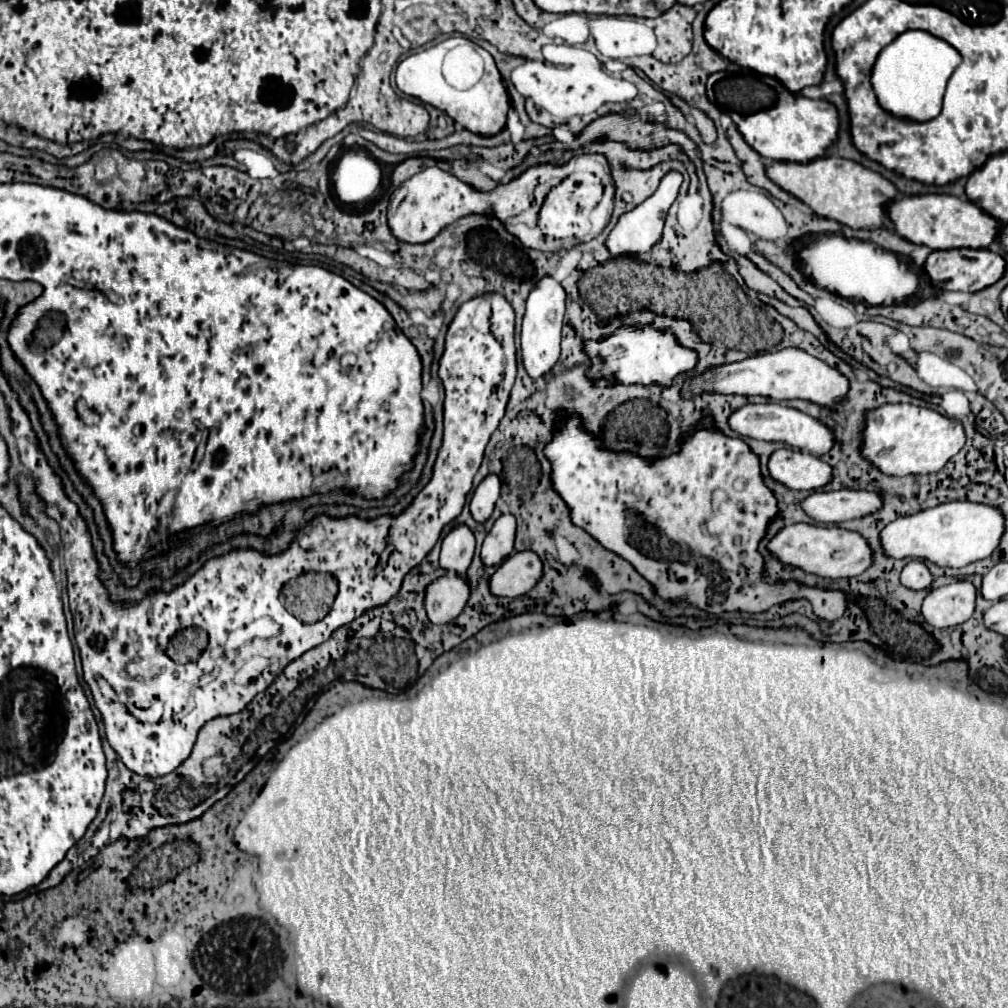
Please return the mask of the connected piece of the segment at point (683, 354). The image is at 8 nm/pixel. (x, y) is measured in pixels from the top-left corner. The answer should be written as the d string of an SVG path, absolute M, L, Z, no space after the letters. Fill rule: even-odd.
M621 324L611 336L603 340L583 340L583 352L589 358L587 378L591 382L605 380L609 382L609 386L657 384L661 388L669 388L679 374L687 374L695 370L699 362L697 350L679 344L673 332L655 330L649 324Z

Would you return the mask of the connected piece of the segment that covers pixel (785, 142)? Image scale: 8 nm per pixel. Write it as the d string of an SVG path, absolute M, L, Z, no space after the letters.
M739 70L735 74L729 74L729 78L719 80L715 84L713 96L709 96L711 102L715 102L725 114L729 114L733 118L733 122L737 124L739 132L743 134L745 142L757 150L763 158L769 160L777 160L777 162L799 162L799 164L807 164L811 160L817 160L821 156L827 156L829 148L833 148L837 144L837 136L839 136L839 114L835 110L835 106L827 100L811 100L799 94L789 92L781 82L777 82L771 76L763 76L757 74L753 70Z

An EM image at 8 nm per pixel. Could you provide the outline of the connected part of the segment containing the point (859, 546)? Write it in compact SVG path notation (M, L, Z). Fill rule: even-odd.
M793 524L785 526L767 548L785 564L803 568L805 572L823 576L823 578L853 578L865 572L873 564L873 550L869 542L853 530L845 530L839 526L813 526L813 524ZM841 552L841 558L835 556Z

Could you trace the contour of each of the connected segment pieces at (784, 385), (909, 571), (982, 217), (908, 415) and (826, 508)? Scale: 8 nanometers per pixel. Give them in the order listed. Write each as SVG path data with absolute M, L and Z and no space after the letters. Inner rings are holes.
M785 348L771 354L759 354L745 358L741 362L711 368L707 374L685 382L683 396L695 396L699 392L719 392L719 394L745 394L745 396L767 396L771 400L809 400L817 406L835 406L847 400L849 378L845 378L837 368L827 362L807 354L799 348Z
M911 560L901 572L901 584L911 590L925 590L933 584L933 574L923 560Z
M925 194L925 196L903 196L895 200L887 210L889 220L895 224L897 234L915 244L925 244L933 250L951 248L989 248L1001 234L1003 224L989 218L977 204L961 200L949 194Z
M885 404L867 416L865 456L889 476L939 472L965 446L963 424L937 410L913 404Z
M837 490L837 492L813 492L801 506L815 522L839 524L875 514L877 510L881 510L883 502L877 492Z

